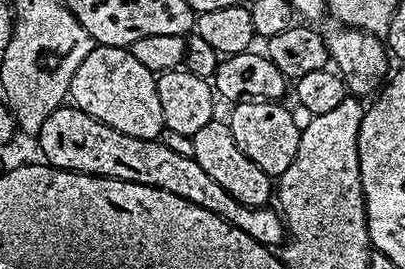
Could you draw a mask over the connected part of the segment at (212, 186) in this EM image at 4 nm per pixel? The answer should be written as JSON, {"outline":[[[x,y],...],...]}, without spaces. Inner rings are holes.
{"outline":[[[65,105],[54,109],[50,117],[46,117],[38,136],[43,162],[50,167],[63,171],[77,171],[83,175],[101,175],[107,179],[121,179],[138,185],[150,185],[154,189],[162,189],[166,193],[174,193],[174,197],[182,197],[194,205],[202,205],[202,209],[210,209],[222,221],[242,229],[254,241],[264,247],[279,248],[286,239],[284,216],[275,206],[247,207],[242,201],[234,201],[214,177],[210,177],[194,161],[192,157],[182,157],[174,153],[174,149],[166,149],[159,139],[143,139],[130,137],[126,133],[118,133],[118,129],[110,129],[110,125],[102,125],[94,117],[82,113],[74,105]]]}

